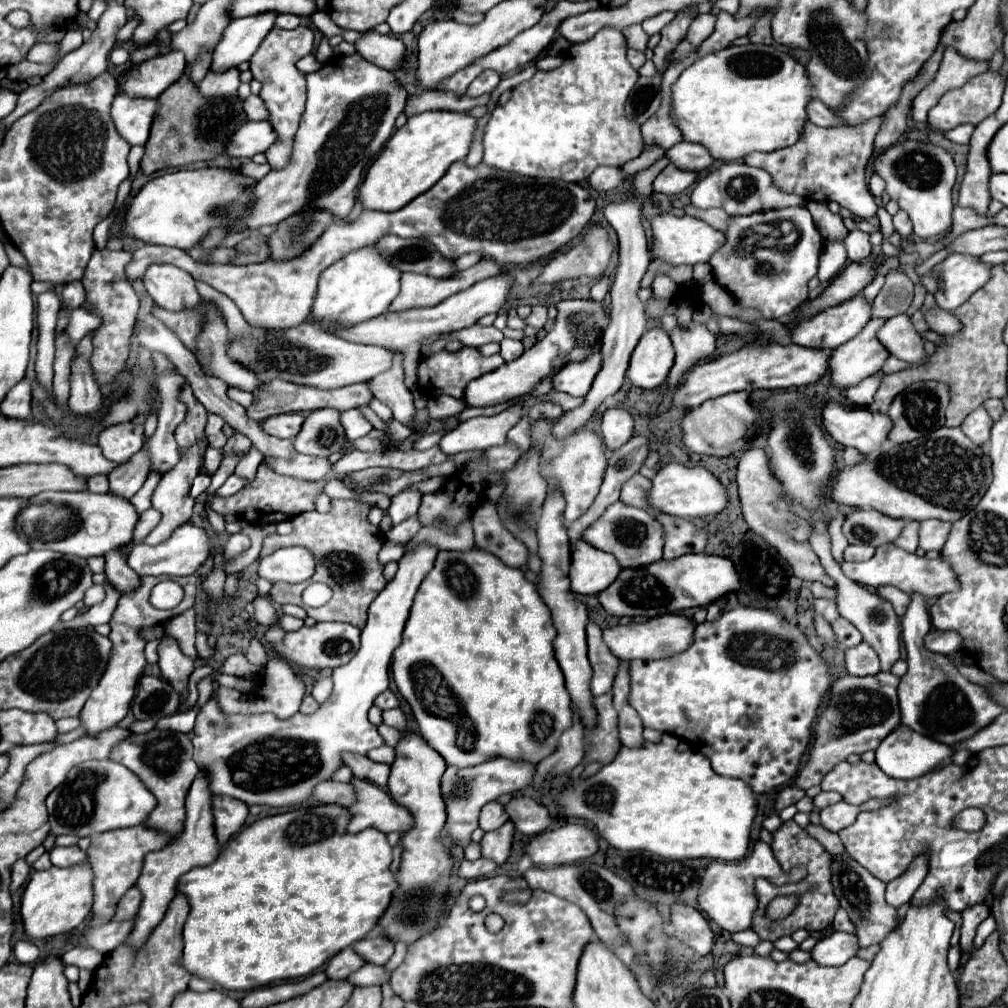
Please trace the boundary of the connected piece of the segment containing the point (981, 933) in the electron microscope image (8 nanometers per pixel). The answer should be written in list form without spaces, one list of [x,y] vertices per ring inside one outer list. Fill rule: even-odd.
[[[990,916],[988,920],[984,920],[984,922],[978,926],[978,932],[976,932],[976,938],[974,938],[974,946],[980,948],[980,946],[984,944],[986,938],[996,930],[996,927],[994,916]]]

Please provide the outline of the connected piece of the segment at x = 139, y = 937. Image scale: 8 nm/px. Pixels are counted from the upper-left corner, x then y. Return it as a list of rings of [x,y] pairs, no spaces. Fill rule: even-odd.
[[[204,770],[198,772],[198,776],[194,778],[190,792],[186,796],[186,822],[184,822],[184,830],[180,834],[174,836],[174,840],[170,840],[162,850],[158,852],[150,852],[144,858],[144,868],[138,876],[136,886],[142,890],[142,906],[140,912],[136,914],[136,922],[134,922],[134,930],[128,936],[126,944],[130,946],[142,946],[148,938],[148,932],[154,930],[156,924],[160,924],[160,920],[164,918],[164,912],[170,904],[170,900],[176,894],[176,884],[178,878],[182,874],[186,874],[188,870],[192,870],[194,866],[204,866],[210,864],[212,860],[216,860],[220,854],[220,846],[218,840],[214,836],[214,814],[212,814],[212,792],[208,790],[208,774],[204,774]]]

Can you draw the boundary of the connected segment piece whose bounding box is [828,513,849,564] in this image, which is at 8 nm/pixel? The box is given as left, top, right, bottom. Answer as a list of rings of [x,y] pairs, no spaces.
[[[838,513],[830,522],[828,531],[831,537],[831,551],[832,554],[835,558],[835,560],[839,563],[842,564],[844,559],[843,559],[843,552],[845,548],[849,545],[846,537],[844,536],[842,532],[842,524],[845,519],[845,516],[841,513]]]

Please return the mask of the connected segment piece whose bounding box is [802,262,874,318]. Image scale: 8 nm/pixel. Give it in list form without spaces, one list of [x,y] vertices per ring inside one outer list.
[[[870,262],[864,264],[848,264],[840,276],[836,276],[822,296],[802,306],[802,318],[810,318],[830,306],[838,306],[840,302],[858,294],[864,286],[868,286],[874,278],[874,270]]]

